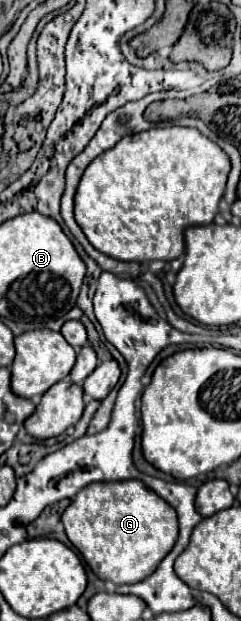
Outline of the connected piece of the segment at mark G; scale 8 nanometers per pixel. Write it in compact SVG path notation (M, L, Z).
M138 479L110 481L110 483L102 481L102 483L86 485L84 489L78 491L74 501L62 513L62 523L70 543L80 551L80 555L84 557L88 567L94 571L94 575L102 581L112 581L114 585L136 583L152 575L158 563L168 555L168 551L172 549L178 537L176 511Z

